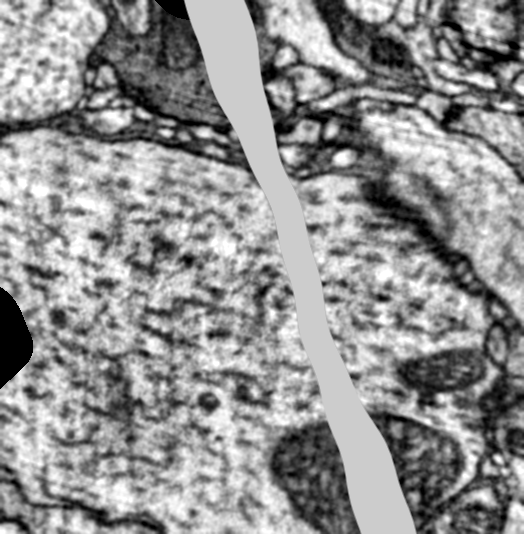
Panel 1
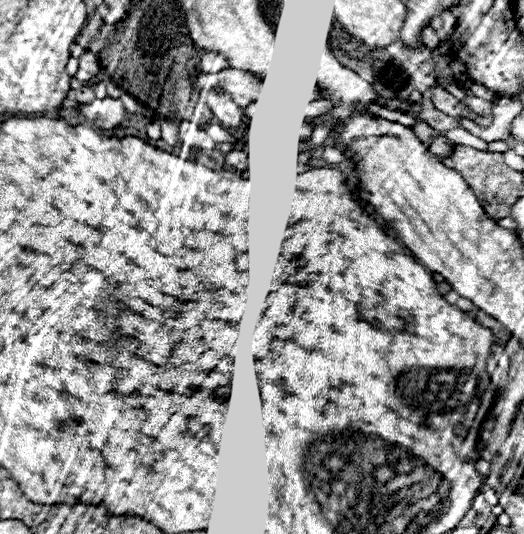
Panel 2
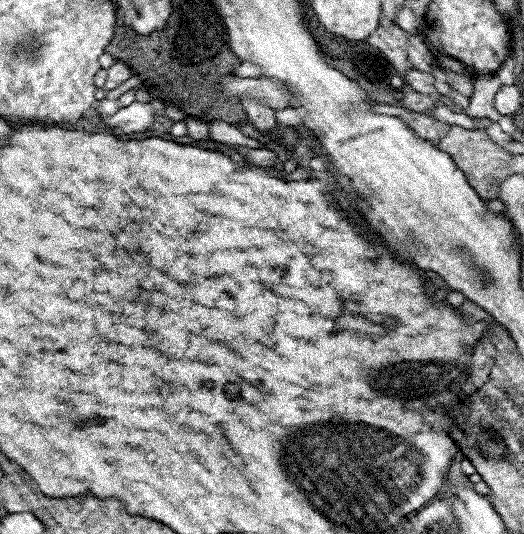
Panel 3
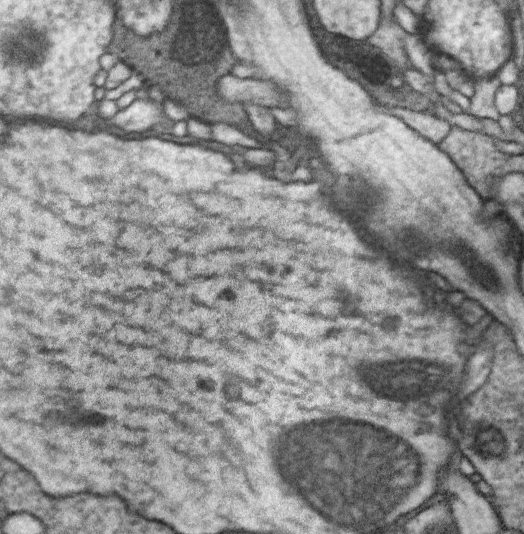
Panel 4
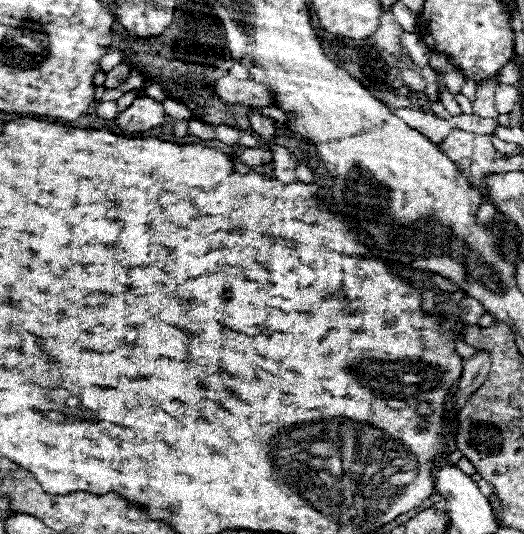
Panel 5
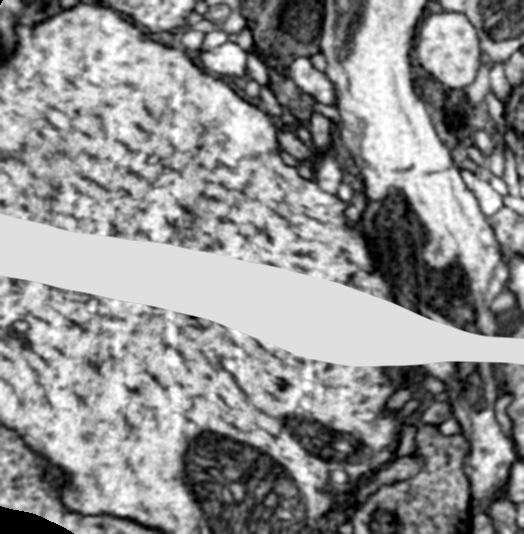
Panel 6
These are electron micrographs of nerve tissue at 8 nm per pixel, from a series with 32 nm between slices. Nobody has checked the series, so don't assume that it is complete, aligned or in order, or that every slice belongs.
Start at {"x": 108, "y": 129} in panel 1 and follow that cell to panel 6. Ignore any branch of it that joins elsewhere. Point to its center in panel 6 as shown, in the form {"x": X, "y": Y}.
{"x": 229, "y": 60}

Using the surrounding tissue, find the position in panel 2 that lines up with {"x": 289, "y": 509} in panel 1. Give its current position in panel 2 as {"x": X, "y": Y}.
{"x": 321, "y": 522}

